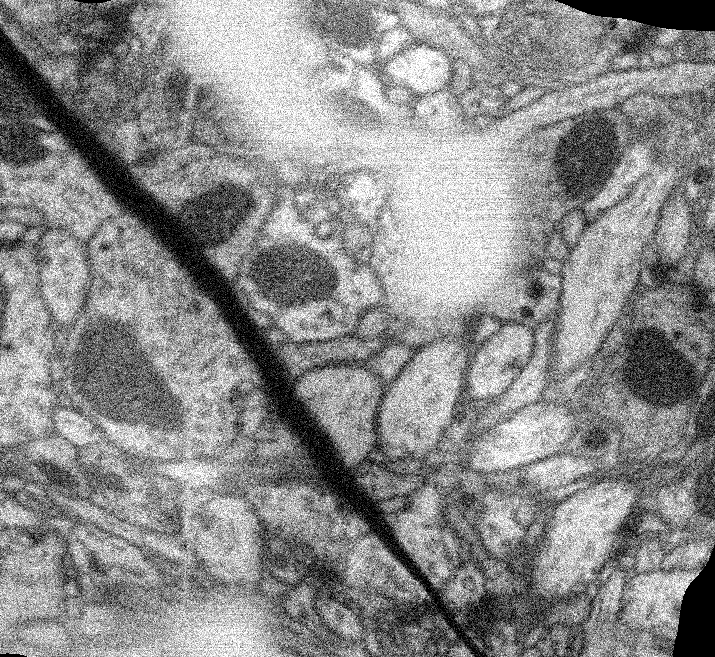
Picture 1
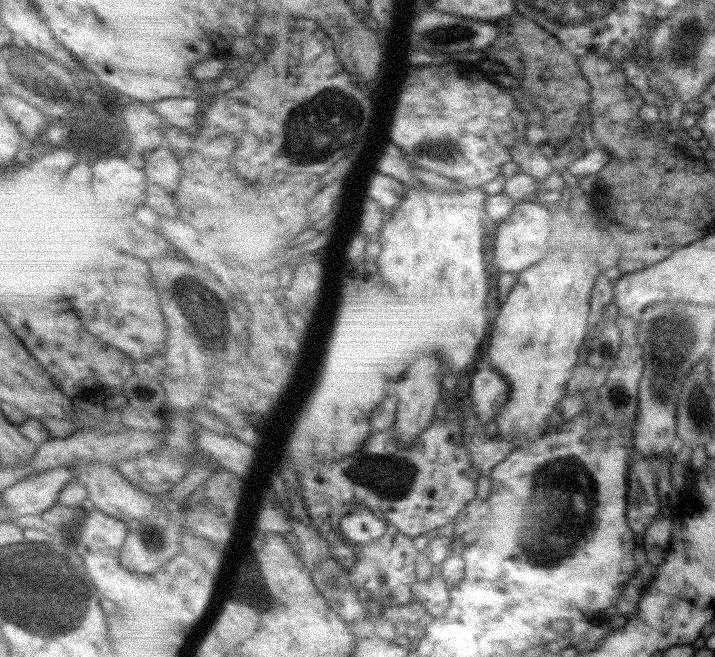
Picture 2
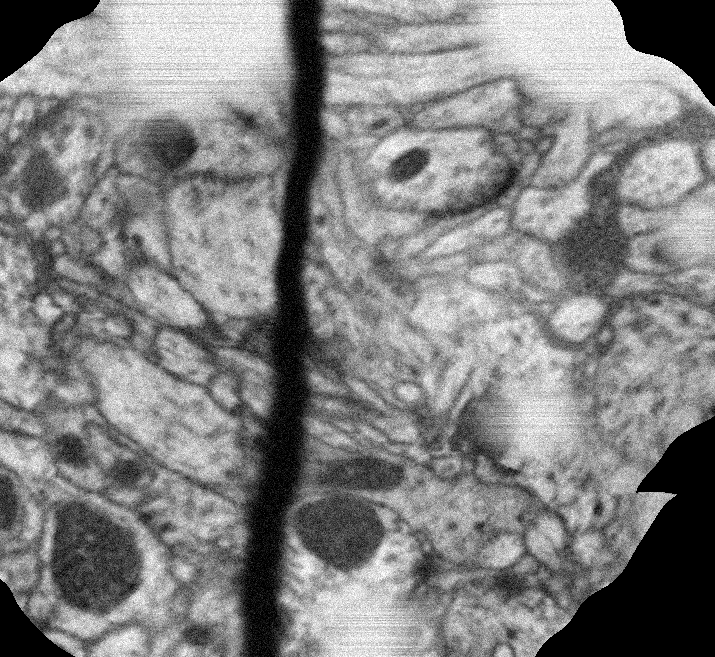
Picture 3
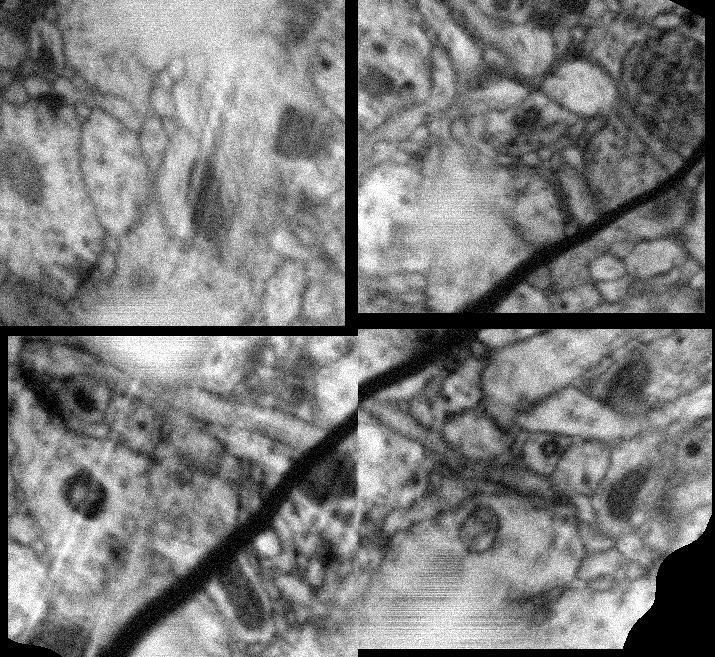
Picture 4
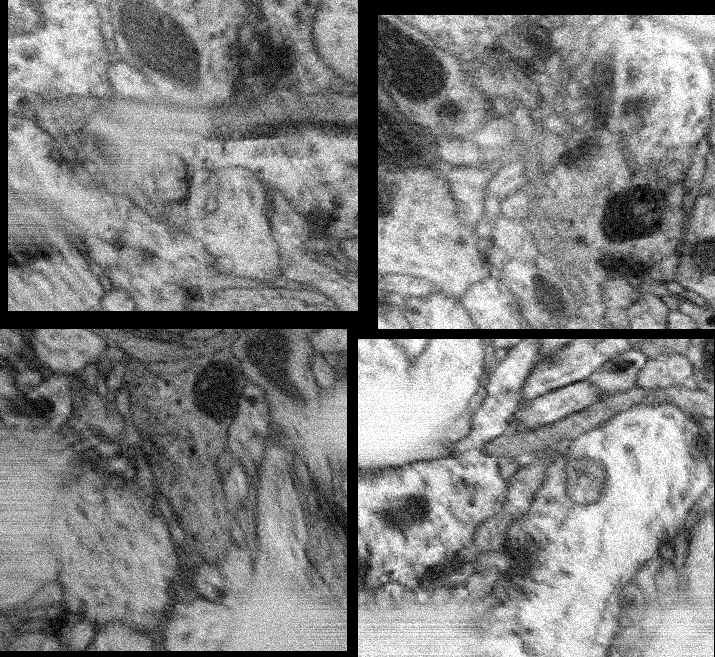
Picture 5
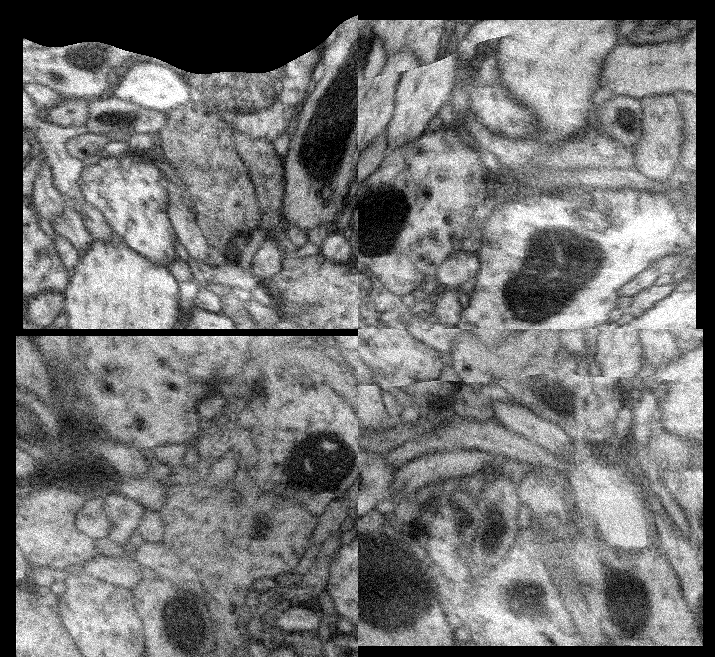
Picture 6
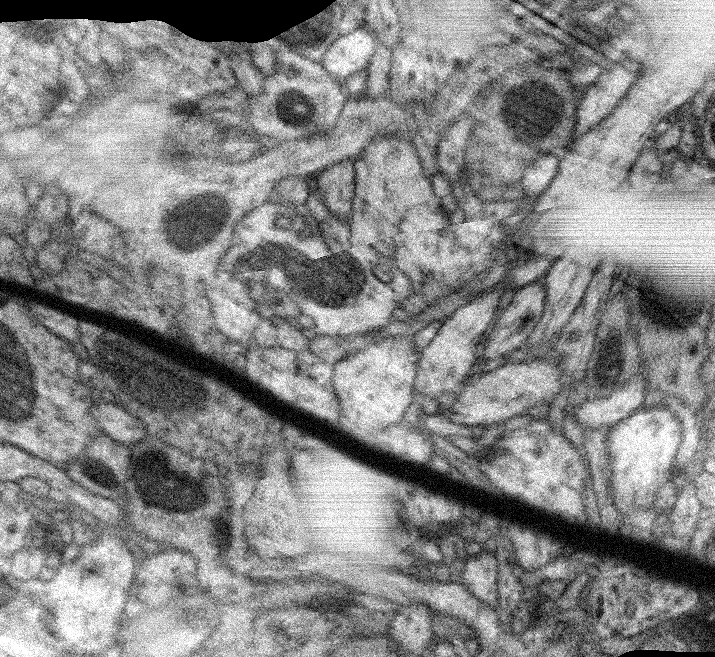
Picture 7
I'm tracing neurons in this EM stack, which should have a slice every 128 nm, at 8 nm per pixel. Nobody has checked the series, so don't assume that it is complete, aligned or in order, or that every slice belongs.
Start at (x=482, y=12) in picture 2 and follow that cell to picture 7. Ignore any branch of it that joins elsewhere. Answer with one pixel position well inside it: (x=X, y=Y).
(x=354, y=52)

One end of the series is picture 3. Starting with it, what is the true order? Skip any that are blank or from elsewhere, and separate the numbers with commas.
3, 2, 6, 4, 5, 1, 7

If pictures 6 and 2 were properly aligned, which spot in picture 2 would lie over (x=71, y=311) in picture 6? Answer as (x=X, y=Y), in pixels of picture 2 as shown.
(x=383, y=241)

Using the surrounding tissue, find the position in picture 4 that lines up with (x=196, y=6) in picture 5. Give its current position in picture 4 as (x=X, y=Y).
(x=208, y=293)

